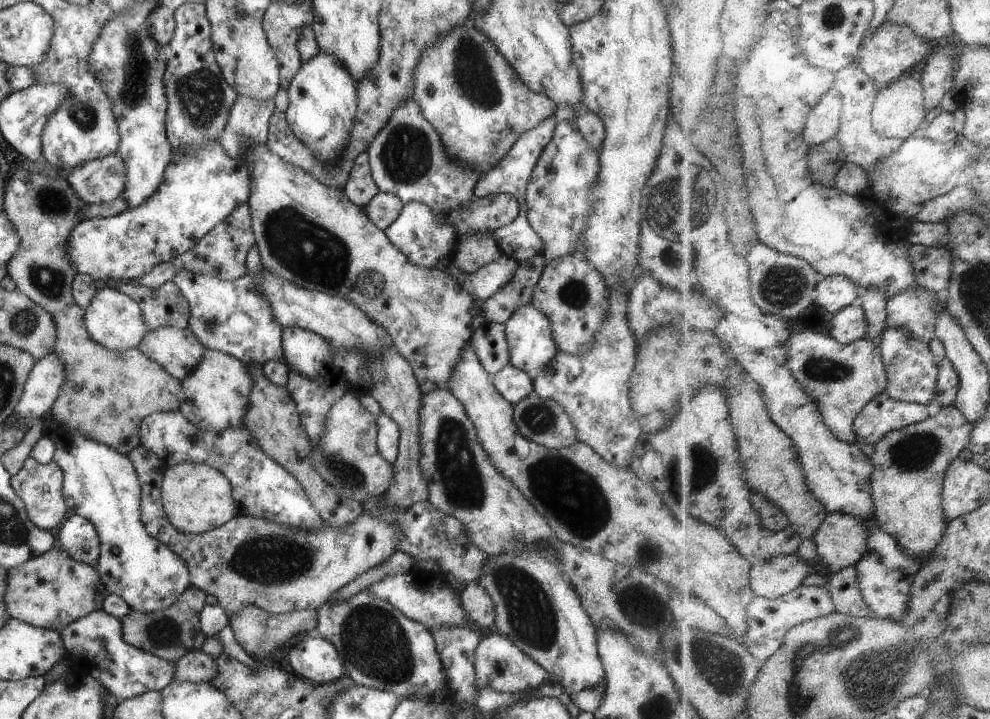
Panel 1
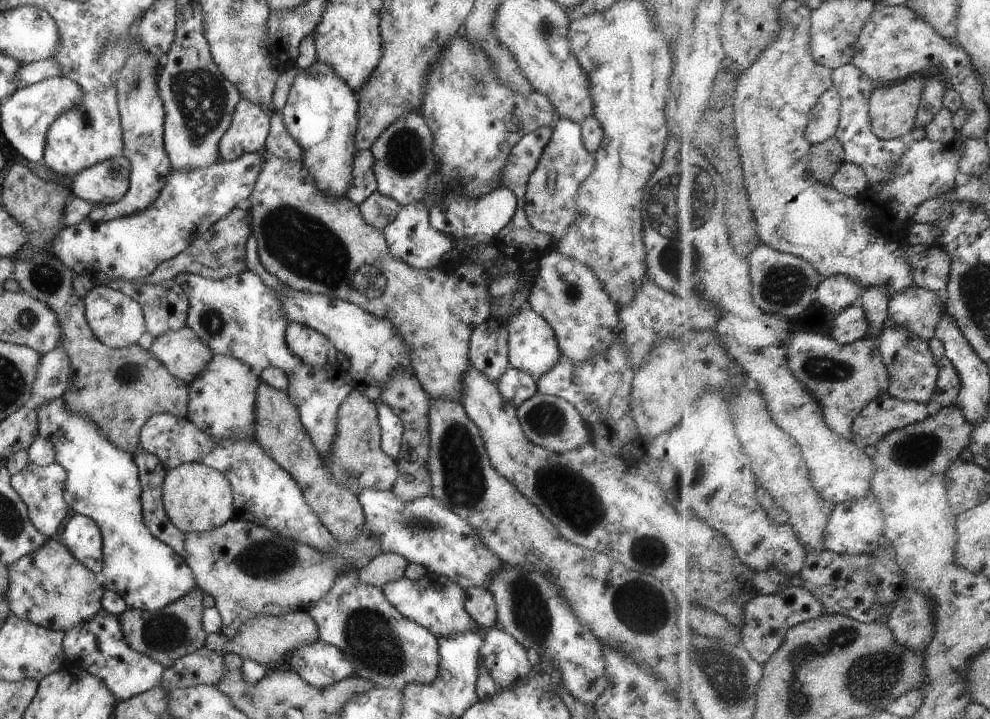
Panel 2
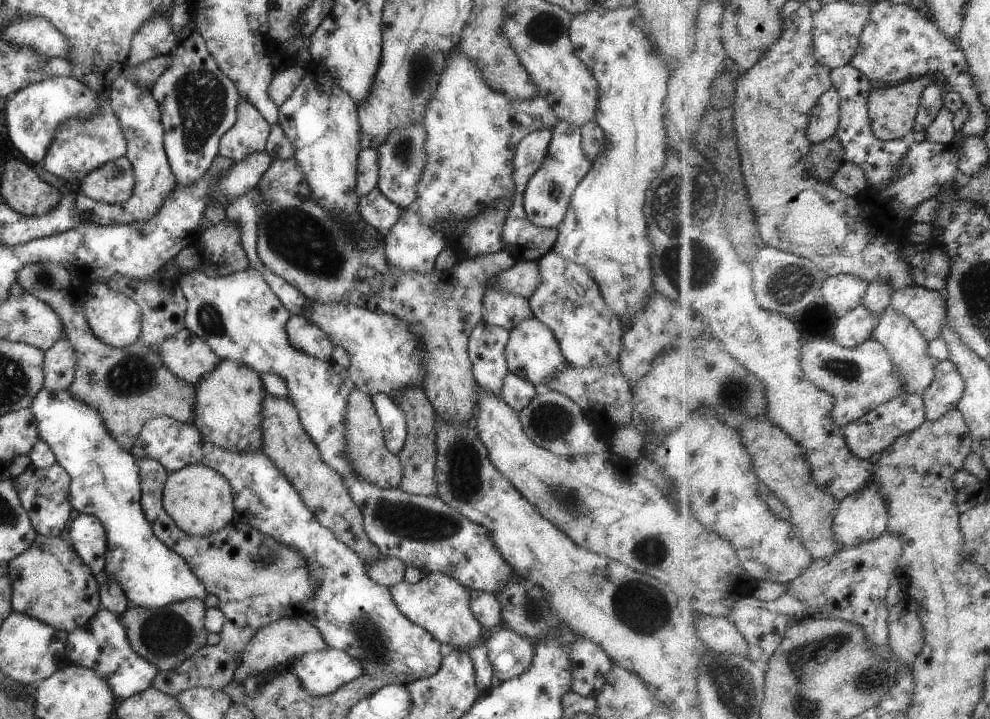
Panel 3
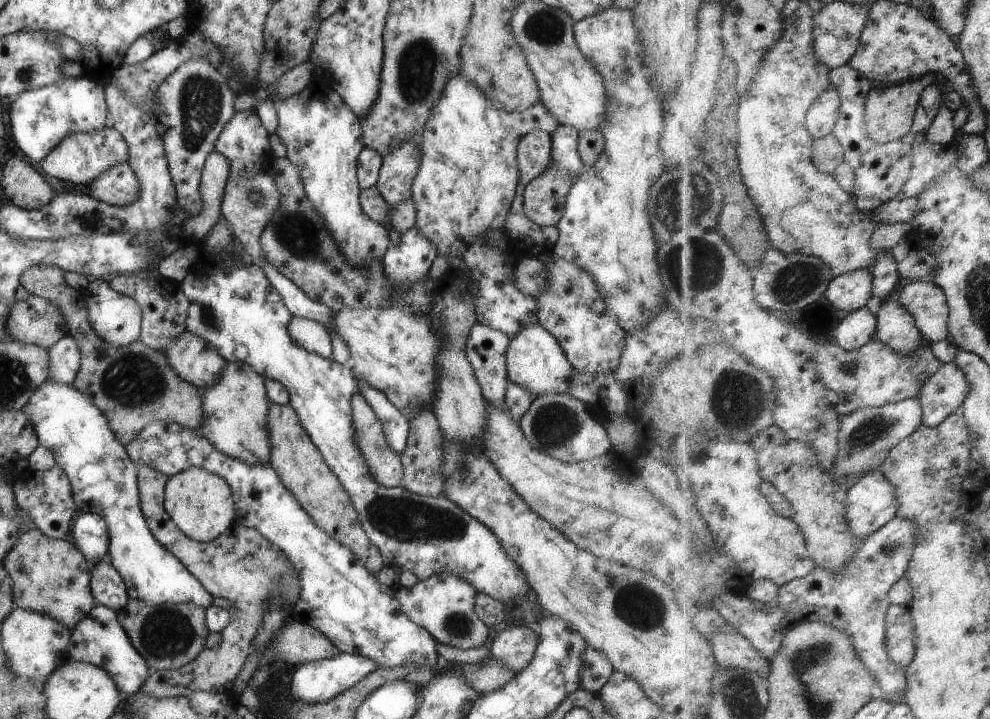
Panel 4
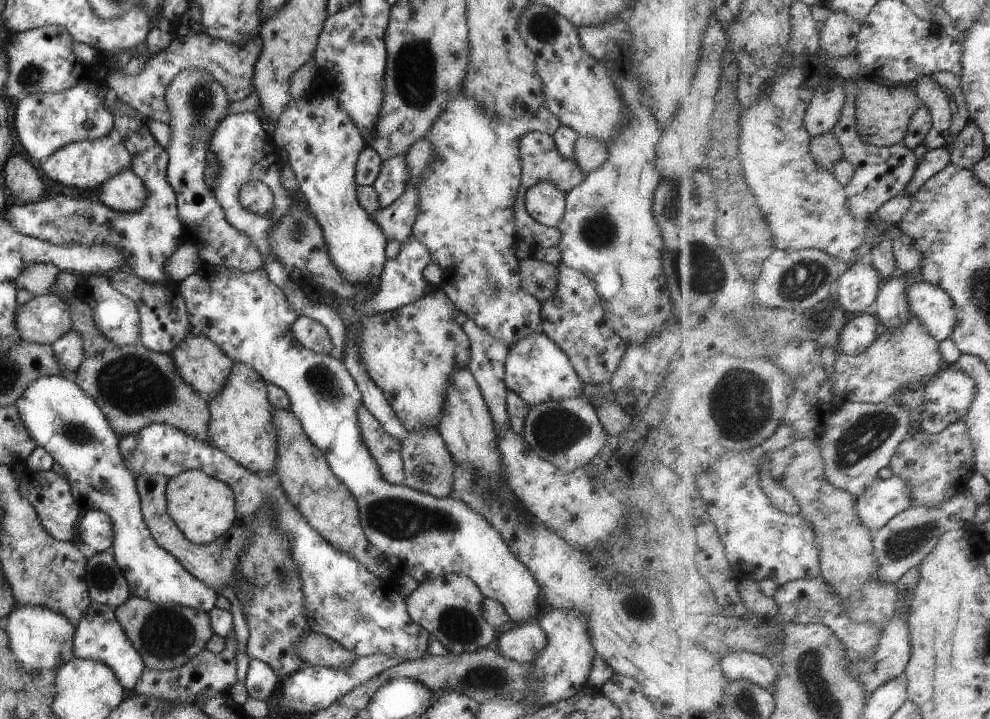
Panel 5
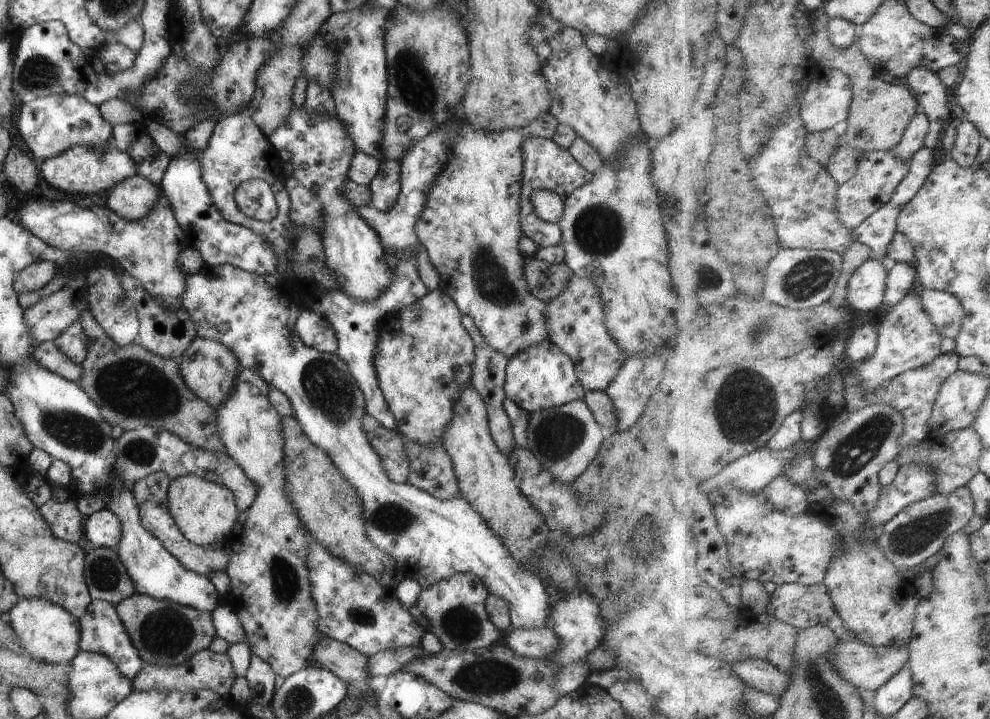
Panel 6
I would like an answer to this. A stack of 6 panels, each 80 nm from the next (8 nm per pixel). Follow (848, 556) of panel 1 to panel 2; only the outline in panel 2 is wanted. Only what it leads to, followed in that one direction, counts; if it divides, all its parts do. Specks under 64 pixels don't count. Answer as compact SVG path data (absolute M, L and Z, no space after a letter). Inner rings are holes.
M871 494L863 505L836 506L831 512L826 530L823 532L823 546L827 551L836 552L839 555L863 556L871 555L875 550L875 544L883 537L883 516L879 502L875 494Z

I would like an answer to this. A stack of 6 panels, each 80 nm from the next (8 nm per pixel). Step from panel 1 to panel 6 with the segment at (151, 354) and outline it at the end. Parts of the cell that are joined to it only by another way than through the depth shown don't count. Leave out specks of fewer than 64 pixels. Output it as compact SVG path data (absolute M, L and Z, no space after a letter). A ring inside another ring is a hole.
M194 337L187 344L187 348L179 356L178 366L187 389L190 389L203 402L207 402L213 410L221 406L221 402L231 392L233 380L240 368L235 356L225 346L218 341L202 337Z

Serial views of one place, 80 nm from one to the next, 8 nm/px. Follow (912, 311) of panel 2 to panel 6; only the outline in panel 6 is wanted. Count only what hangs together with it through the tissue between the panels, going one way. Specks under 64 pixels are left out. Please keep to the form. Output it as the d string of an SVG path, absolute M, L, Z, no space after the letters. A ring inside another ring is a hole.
M920 287L915 291L921 298L923 310L929 314L929 318L935 324L941 338L956 340L963 327L963 318L965 318L965 310L963 310L959 298L948 291Z

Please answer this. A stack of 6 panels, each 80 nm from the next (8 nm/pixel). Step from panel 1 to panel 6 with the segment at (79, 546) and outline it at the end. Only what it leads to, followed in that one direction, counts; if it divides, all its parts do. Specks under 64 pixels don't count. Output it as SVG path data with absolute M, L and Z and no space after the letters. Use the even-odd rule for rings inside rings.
M97 510L85 518L81 534L94 547L114 548L119 542L119 520L111 510Z

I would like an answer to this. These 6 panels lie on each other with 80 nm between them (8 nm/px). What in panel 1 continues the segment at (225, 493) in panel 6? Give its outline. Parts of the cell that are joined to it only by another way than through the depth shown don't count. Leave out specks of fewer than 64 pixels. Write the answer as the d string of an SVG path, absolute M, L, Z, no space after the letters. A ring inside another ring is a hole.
M179 462L163 469L160 502L169 523L181 533L203 534L234 516L234 503L227 478L202 463Z

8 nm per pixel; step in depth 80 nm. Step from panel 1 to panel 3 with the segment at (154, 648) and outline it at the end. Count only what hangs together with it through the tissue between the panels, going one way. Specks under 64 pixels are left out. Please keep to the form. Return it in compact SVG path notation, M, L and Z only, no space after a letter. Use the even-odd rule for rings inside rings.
M187 598L158 608L140 608L129 604L118 616L124 634L131 648L140 658L153 664L157 671L170 670L206 645L208 633L204 628L203 602L197 598Z

